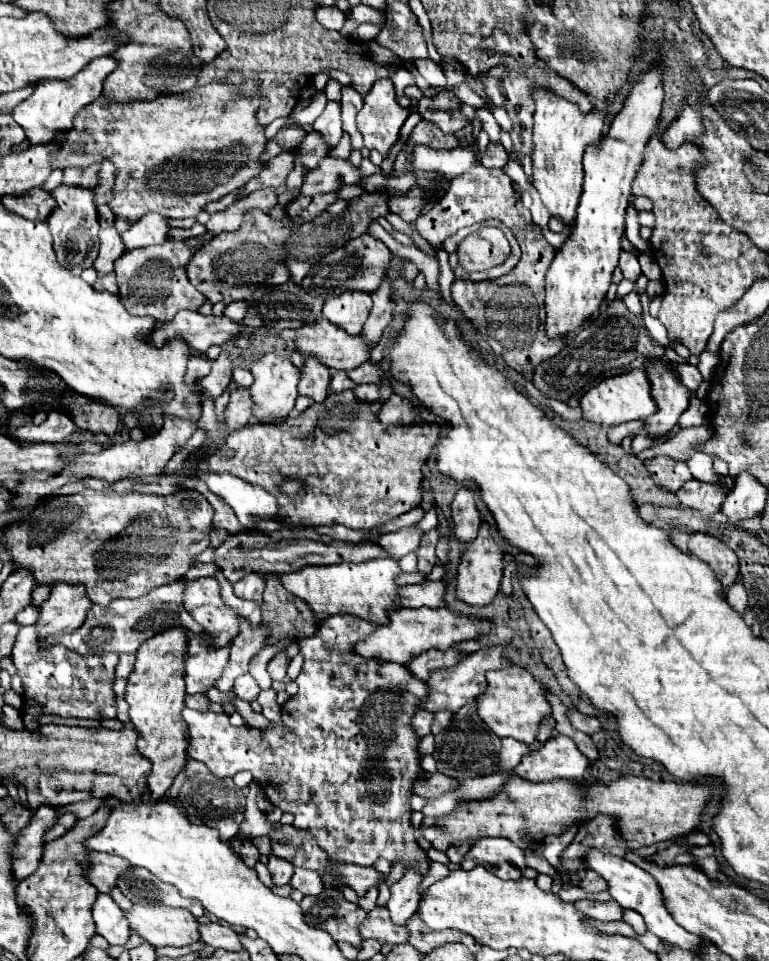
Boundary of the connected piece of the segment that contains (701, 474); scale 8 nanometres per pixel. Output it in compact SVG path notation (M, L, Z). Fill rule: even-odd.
M697 452L693 454L689 460L687 460L687 466L693 474L693 478L701 478L701 480L707 480L707 482L725 482L727 488L731 488L733 480L729 476L717 476L715 470L713 470L713 464L711 464L711 456L703 454L703 452Z

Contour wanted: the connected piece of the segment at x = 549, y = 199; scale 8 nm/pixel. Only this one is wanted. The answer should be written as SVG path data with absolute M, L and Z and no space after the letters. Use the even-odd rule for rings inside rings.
M535 86L535 114L533 114L533 178L535 188L549 208L551 216L561 216L569 226L575 220L575 208L581 196L583 186L583 152L585 146L597 142L601 138L605 122L609 122L607 110L595 106L589 112L581 112L579 106L559 98L559 94L551 94L551 90L543 90L543 86Z

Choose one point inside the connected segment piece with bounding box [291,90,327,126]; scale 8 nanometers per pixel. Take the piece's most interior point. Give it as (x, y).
(303, 115)

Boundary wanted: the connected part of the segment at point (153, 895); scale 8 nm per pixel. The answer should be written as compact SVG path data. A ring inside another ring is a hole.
M129 868L121 878L119 878L119 890L135 904L145 900L151 906L169 906L169 908L187 908L191 910L193 916L203 916L205 910L199 906L199 902L183 898L179 890L175 890L171 884L163 884L157 880L151 872L141 870L141 868Z

